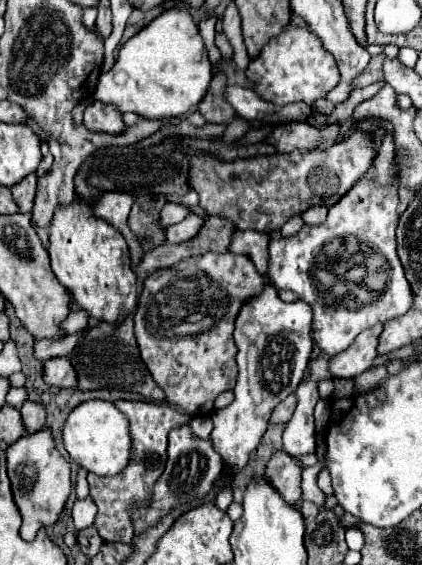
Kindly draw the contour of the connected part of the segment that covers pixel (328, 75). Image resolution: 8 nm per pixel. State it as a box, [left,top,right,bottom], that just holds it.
[246,29,340,105]

